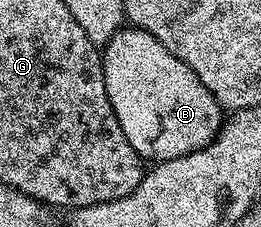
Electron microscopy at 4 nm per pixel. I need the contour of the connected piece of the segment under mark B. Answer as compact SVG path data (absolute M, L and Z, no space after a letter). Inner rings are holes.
M123 26L103 45L103 74L107 86L107 98L111 98L111 110L127 134L127 142L145 162L174 160L207 146L217 137L223 123L223 109L217 99L199 82L199 78L159 38L136 26Z

